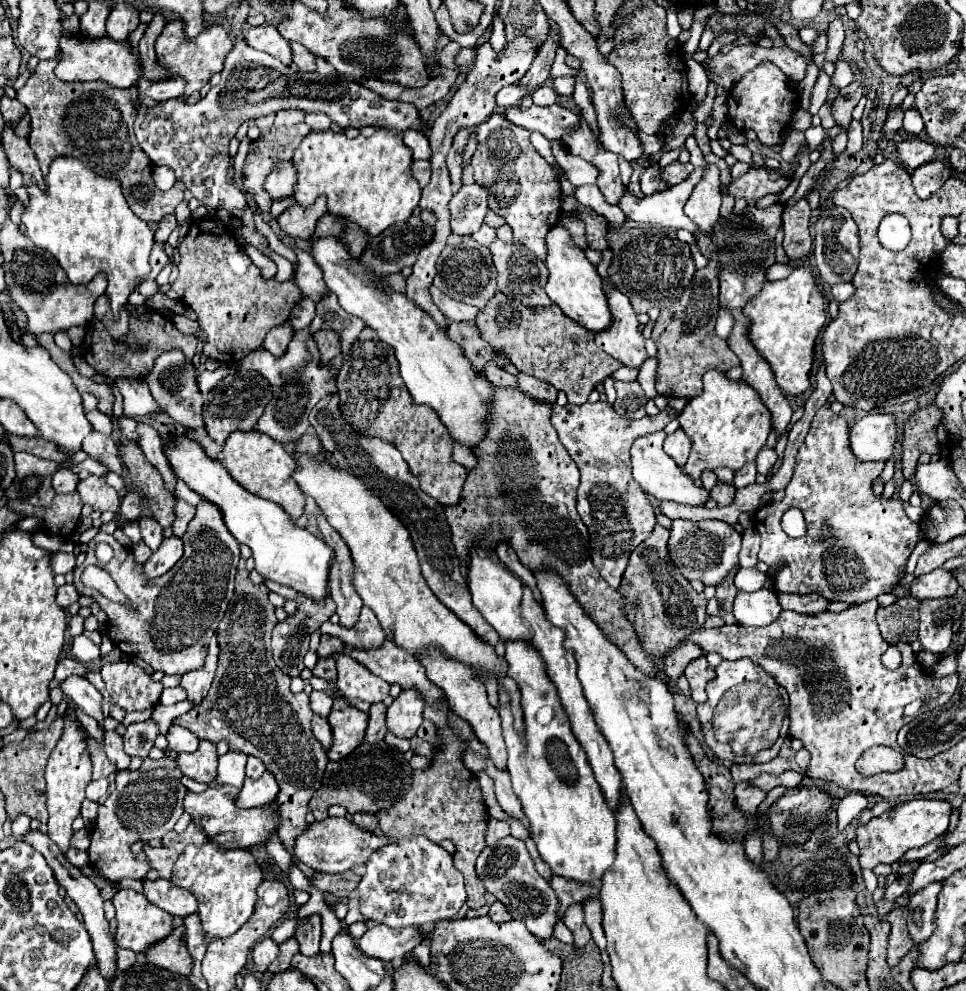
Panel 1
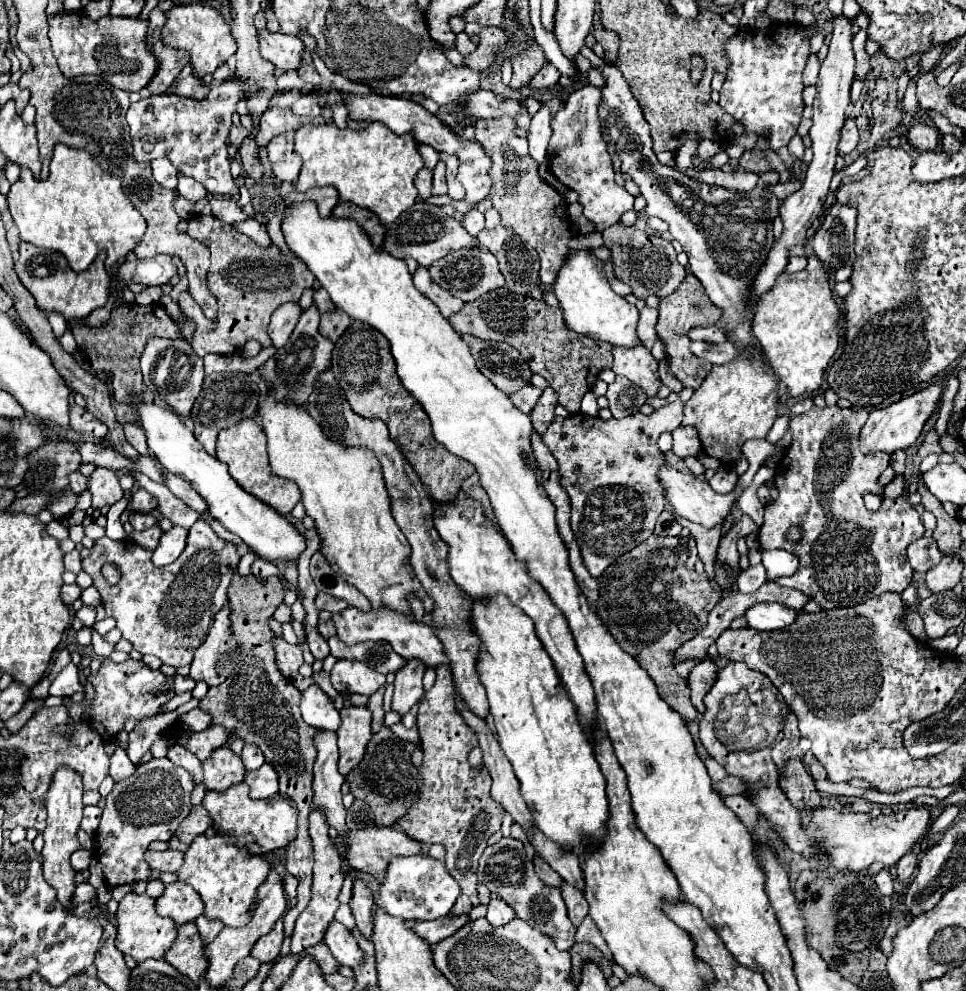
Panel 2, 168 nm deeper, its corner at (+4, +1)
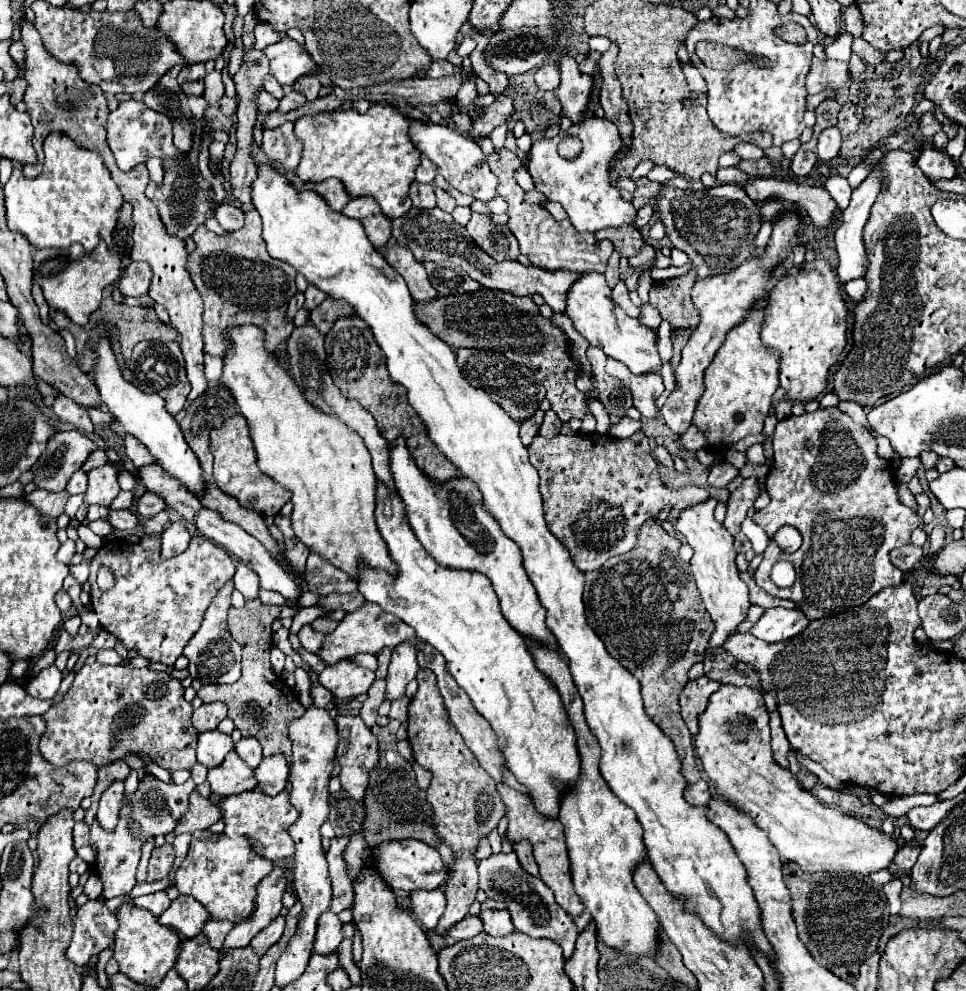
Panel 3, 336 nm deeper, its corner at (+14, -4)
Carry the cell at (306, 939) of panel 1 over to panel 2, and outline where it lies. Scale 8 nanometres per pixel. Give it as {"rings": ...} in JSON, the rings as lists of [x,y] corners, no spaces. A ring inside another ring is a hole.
{"rings":[[[318,943],[318,945],[310,947],[310,949],[306,949],[306,953],[312,955],[312,957],[318,961],[320,969],[322,969],[326,975],[330,975],[330,973],[338,973],[340,963],[336,963],[336,959],[332,957],[332,953],[328,951],[328,947],[326,947],[324,943]]]}

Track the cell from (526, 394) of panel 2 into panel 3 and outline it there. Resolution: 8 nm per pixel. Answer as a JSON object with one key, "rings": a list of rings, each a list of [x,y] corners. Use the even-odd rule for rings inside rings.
{"rings":[[[536,410],[530,418],[520,420],[520,438],[522,438],[524,446],[528,446],[528,444],[530,444],[530,438],[536,436],[538,424],[542,424],[542,416],[544,416],[544,414],[542,414],[540,410]]]}

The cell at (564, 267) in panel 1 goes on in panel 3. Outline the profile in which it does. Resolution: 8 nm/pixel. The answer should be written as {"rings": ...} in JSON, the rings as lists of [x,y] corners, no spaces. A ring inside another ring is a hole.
{"rings":[[[600,272],[582,274],[566,294],[566,316],[572,320],[574,328],[588,340],[590,346],[604,350],[606,356],[626,364],[634,374],[658,372],[662,360],[654,346],[654,330],[642,326],[638,320],[630,318],[620,306],[616,306],[610,298],[610,288]]]}

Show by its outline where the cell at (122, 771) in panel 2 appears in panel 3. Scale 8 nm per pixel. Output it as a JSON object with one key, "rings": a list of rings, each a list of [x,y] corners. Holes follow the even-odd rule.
{"rings":[[[122,780],[112,782],[104,790],[104,794],[100,798],[100,808],[98,808],[98,814],[96,814],[98,822],[102,824],[102,828],[112,830],[114,824],[118,822],[118,812],[120,812],[122,796],[124,796],[124,782]]]}

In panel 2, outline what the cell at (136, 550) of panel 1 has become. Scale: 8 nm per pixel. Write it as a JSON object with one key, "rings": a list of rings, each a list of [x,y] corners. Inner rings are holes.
{"rings":[[[158,523],[156,527],[150,527],[150,529],[140,531],[140,533],[134,531],[134,533],[130,535],[130,539],[132,539],[134,543],[138,543],[138,545],[142,545],[142,547],[148,547],[150,551],[158,547],[160,537],[162,537],[162,527],[160,527],[160,523]]]}

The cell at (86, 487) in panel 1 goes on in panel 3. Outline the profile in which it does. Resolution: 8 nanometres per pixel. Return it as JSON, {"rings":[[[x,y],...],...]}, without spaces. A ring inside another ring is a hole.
{"rings":[[[112,464],[90,470],[88,472],[88,490],[84,494],[84,502],[108,506],[120,492],[116,478],[118,478],[118,470]]]}

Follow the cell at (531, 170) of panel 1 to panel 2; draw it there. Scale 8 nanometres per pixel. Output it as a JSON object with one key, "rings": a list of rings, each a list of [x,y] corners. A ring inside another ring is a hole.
{"rings":[[[510,117],[504,119],[478,119],[476,121],[476,141],[486,149],[486,153],[492,157],[492,203],[494,209],[502,217],[502,225],[512,227],[530,247],[534,247],[540,255],[540,279],[546,285],[552,285],[556,281],[556,271],[560,269],[560,263],[564,263],[564,255],[568,251],[576,251],[576,247],[584,249],[596,249],[602,247],[602,235],[590,233],[590,235],[574,235],[570,217],[566,213],[568,203],[564,203],[564,197],[554,191],[548,183],[544,183],[538,177],[538,163],[528,153],[528,141],[514,135],[516,123]]]}

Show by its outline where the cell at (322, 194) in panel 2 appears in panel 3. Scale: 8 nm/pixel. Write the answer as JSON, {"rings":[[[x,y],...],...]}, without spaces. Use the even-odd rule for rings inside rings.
{"rings":[[[328,178],[328,180],[324,180],[324,182],[312,184],[310,190],[318,192],[318,194],[326,200],[326,204],[328,204],[332,210],[336,210],[336,212],[340,212],[340,210],[348,204],[348,200],[350,200],[350,196],[346,196],[346,190],[342,188],[342,182],[334,180],[334,178]]]}

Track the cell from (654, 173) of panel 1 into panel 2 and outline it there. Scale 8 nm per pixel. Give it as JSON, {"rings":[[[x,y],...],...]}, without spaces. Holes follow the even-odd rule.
{"rings":[[[588,47],[582,49],[582,55],[588,57],[592,67],[598,67],[606,79],[606,87],[602,89],[600,119],[602,137],[608,143],[610,155],[620,155],[622,171],[630,173],[632,181],[640,185],[642,195],[648,201],[646,213],[656,215],[670,225],[672,237],[680,241],[690,259],[692,273],[702,283],[712,303],[722,307],[722,323],[728,341],[742,353],[750,351],[754,343],[750,331],[750,319],[754,313],[750,287],[772,249],[772,221],[778,217],[780,201],[768,191],[728,191],[724,187],[690,179],[674,167],[660,165],[656,153],[652,151],[648,121],[644,119],[638,101],[632,97],[620,69],[596,57]]]}

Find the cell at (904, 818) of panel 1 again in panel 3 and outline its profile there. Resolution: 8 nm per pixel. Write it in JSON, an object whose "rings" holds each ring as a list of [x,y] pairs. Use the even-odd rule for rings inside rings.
{"rings":[[[702,676],[684,686],[680,694],[680,706],[682,718],[688,724],[692,736],[698,730],[698,714],[702,712],[700,732],[694,738],[694,748],[698,758],[702,760],[702,768],[708,780],[714,784],[720,796],[724,796],[736,808],[744,810],[744,814],[748,814],[758,828],[770,834],[770,842],[776,846],[784,862],[794,862],[800,866],[802,872],[808,874],[814,872],[872,874],[876,870],[890,866],[898,850],[898,842],[892,834],[884,834],[876,828],[870,828],[860,818],[822,806],[810,792],[800,788],[798,778],[790,770],[784,770],[774,762],[770,750],[772,738],[768,726],[768,710],[764,706],[764,696],[760,690],[732,684],[720,686],[718,682]]]}

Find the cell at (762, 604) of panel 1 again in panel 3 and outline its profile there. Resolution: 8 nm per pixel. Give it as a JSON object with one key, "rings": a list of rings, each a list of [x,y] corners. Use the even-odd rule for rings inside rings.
{"rings":[[[768,608],[762,618],[752,626],[750,634],[764,642],[782,642],[806,628],[806,616],[800,610]]]}

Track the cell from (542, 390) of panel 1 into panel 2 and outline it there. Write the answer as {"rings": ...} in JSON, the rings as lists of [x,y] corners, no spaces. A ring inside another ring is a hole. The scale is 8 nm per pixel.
{"rings":[[[548,387],[548,389],[542,393],[538,405],[534,407],[534,411],[532,411],[532,415],[530,415],[536,433],[542,435],[542,433],[548,429],[548,425],[550,425],[552,419],[556,417],[556,415],[554,415],[556,405],[558,405],[558,401],[556,401],[556,393],[554,393],[552,387]]]}

